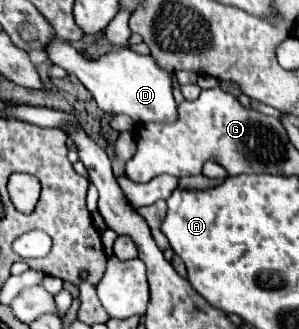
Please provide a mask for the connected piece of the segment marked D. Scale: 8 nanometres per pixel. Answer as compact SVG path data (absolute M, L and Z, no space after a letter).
M54 37L48 41L46 49L52 65L62 67L70 75L78 77L82 85L92 93L98 107L106 113L124 113L134 121L164 121L172 123L176 119L176 101L172 97L170 73L160 69L150 55L138 55L132 49L120 49L100 59L90 59L78 53L70 43Z

